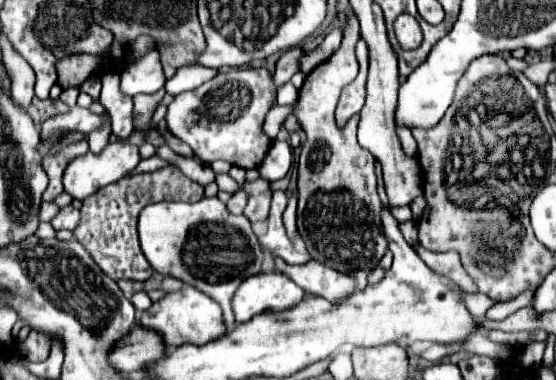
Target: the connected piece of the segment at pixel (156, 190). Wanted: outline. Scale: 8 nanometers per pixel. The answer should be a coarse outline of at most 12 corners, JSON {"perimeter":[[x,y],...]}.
{"perimeter":[[176,166],[122,178],[82,202],[74,230],[114,280],[148,280],[136,232],[144,206],[196,202]]}

